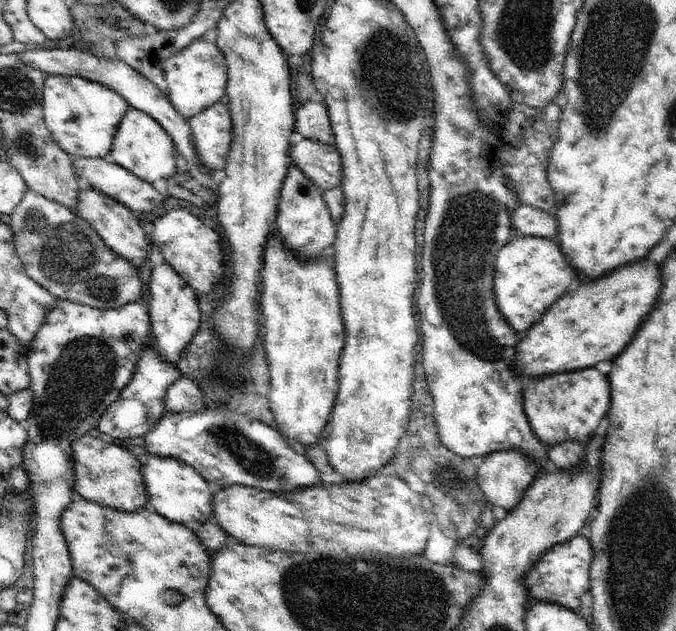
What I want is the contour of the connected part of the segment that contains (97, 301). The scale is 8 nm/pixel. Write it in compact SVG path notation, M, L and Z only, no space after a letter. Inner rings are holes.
M28 190L6 220L14 233L17 256L22 259L28 276L41 284L54 298L71 300L98 310L122 308L126 304L136 304L138 300L142 300L139 268L124 256L114 254L92 225L76 211L34 190Z

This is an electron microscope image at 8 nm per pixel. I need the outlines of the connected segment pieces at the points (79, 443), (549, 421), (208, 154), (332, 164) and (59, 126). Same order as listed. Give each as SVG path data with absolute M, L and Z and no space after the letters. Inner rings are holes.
M84 435L72 444L71 458L74 459L74 491L86 500L126 512L136 512L147 506L148 492L142 474L143 460L136 458L128 448Z
M596 368L578 372L537 375L525 379L524 410L532 432L548 446L576 440L588 444L596 434L598 424L610 410L610 384Z
M219 101L187 120L200 162L212 173L225 170L232 142L232 116L227 101Z
M301 138L290 150L291 164L322 191L342 186L342 160L335 144Z
M47 75L43 82L44 124L69 157L106 157L118 125L130 107L114 89L80 76Z

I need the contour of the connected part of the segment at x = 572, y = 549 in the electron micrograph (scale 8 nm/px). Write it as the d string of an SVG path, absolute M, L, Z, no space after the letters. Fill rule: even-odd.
M580 533L544 552L540 560L534 564L534 568L530 568L530 572L522 580L524 588L528 590L528 604L550 602L550 604L560 604L564 608L576 610L582 602L582 596L590 590L590 567L593 556L594 551L589 537L582 536Z

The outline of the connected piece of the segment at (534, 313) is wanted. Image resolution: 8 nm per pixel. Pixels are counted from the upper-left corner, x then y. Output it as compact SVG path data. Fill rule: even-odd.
M520 237L511 240L498 252L494 272L494 296L502 318L517 333L528 332L578 282L574 268L564 258L556 238Z

